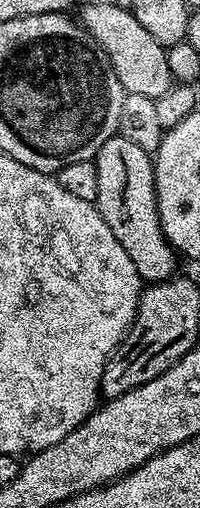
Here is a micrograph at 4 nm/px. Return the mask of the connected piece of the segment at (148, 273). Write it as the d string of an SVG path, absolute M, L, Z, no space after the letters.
M117 134L105 142L102 150L98 150L95 161L98 198L94 203L106 226L114 230L114 238L118 238L118 242L122 242L122 250L130 254L130 262L134 262L141 281L169 279L177 271L178 256L160 228L160 215L156 212L156 170L153 157Z

